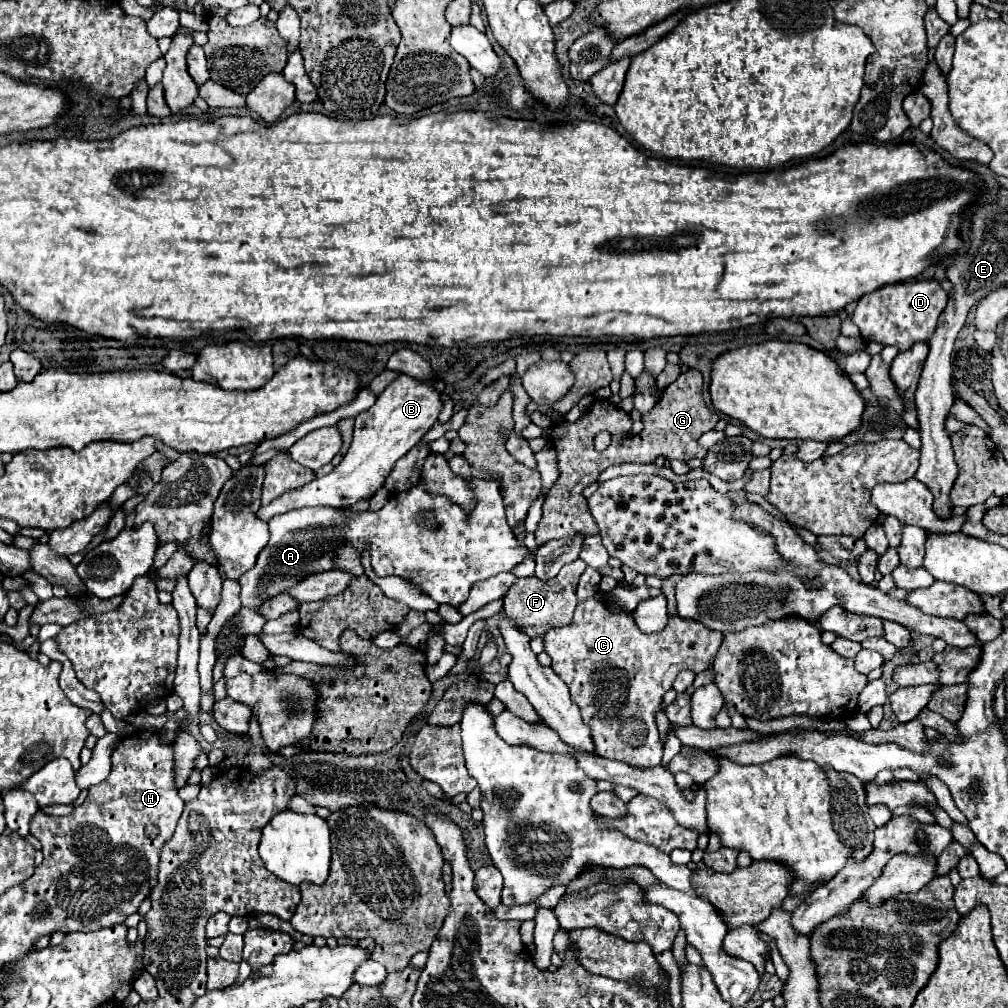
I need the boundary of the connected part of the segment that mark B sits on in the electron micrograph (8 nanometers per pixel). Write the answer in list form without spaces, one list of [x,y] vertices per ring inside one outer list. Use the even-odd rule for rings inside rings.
[[[400,374],[376,400],[376,404],[356,416],[354,438],[350,450],[330,474],[314,478],[308,486],[300,490],[288,490],[280,498],[272,500],[268,506],[258,510],[258,518],[268,522],[276,514],[290,512],[304,506],[354,506],[362,498],[370,498],[386,480],[396,460],[402,458],[412,446],[416,446],[422,436],[436,424],[442,412],[442,392],[428,382],[416,382],[408,374]]]

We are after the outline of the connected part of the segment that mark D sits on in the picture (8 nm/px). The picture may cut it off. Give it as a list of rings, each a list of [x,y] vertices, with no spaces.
[[[914,280],[888,284],[858,300],[852,322],[860,328],[862,340],[896,346],[900,352],[910,350],[916,342],[928,342],[936,332],[938,316],[948,302],[948,294],[936,280]]]

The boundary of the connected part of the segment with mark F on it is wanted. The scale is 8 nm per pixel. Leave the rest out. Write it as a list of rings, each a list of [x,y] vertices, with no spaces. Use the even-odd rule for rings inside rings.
[[[574,560],[570,564],[566,564],[560,574],[552,580],[538,580],[536,576],[530,578],[518,578],[514,582],[514,586],[510,586],[508,594],[504,596],[504,612],[516,620],[516,624],[530,636],[544,636],[550,628],[560,628],[560,626],[568,626],[572,622],[572,614],[574,608],[578,604],[578,596],[576,596],[576,586],[578,586],[578,578],[580,574],[586,570],[586,562],[584,560]]]

